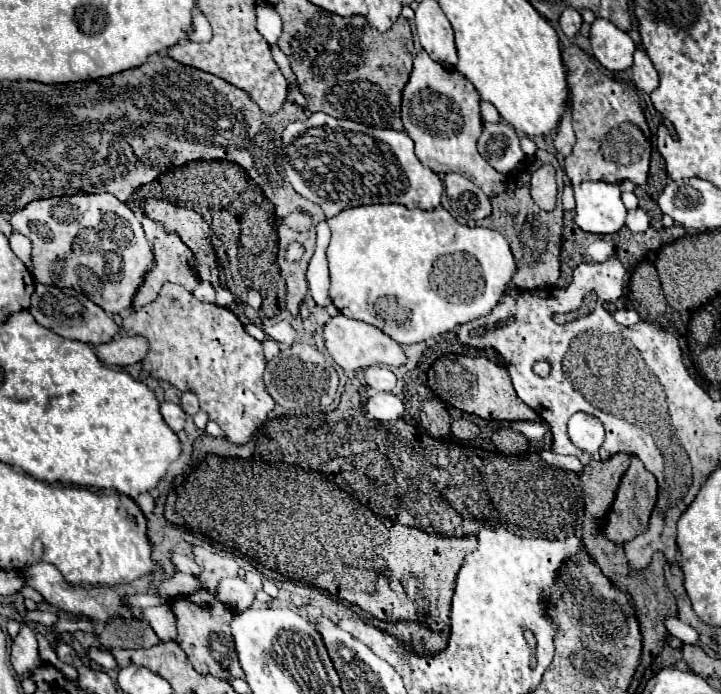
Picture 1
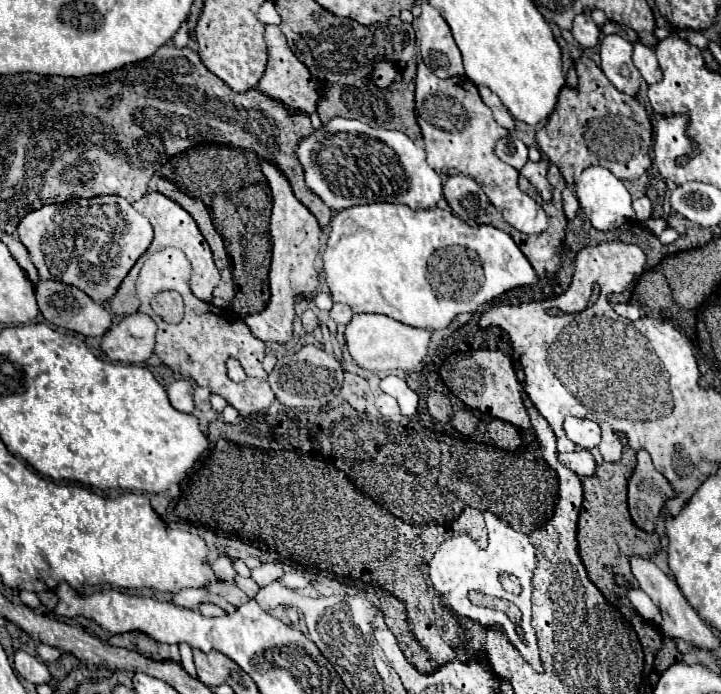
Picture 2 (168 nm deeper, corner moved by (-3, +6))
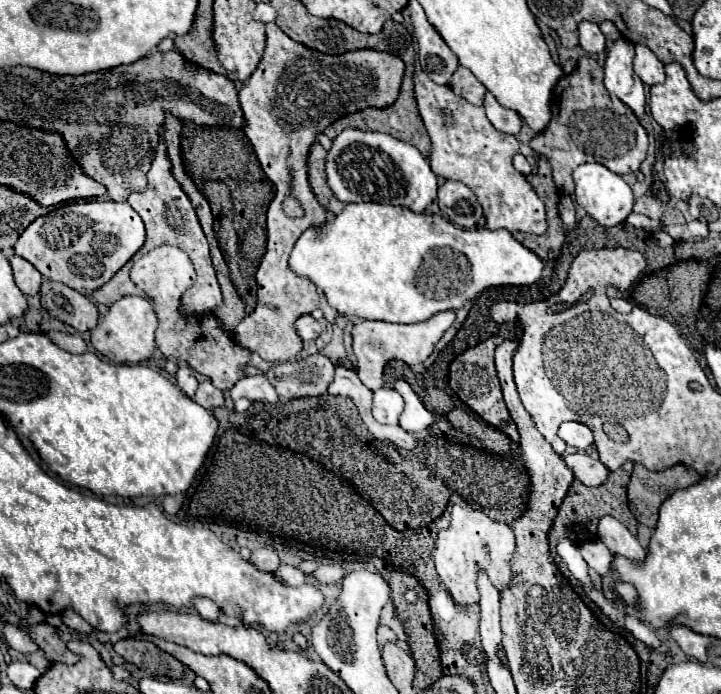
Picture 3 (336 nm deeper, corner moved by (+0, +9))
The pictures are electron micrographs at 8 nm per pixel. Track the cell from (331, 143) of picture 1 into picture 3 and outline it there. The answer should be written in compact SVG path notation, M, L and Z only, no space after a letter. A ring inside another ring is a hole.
M344 129L332 139L332 147L326 153L326 183L338 201L390 203L408 207L414 213L424 213L437 198L438 190L437 176L432 173L428 159L414 145L408 145L396 137L388 137L388 133L368 133L364 129Z

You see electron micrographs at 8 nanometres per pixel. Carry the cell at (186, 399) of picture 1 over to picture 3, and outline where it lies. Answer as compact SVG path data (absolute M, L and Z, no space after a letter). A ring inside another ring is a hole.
M202 381L198 385L198 391L194 395L194 401L198 405L202 405L204 409L212 411L212 409L216 409L216 407L220 407L224 403L224 393L220 389L216 389L210 381Z

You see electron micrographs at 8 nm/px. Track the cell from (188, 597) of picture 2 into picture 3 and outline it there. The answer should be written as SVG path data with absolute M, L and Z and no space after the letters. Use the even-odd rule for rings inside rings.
M194 597L194 601L192 601L192 605L194 605L194 609L204 617L204 619L208 619L208 621L218 621L218 605L212 601L212 599L208 599L208 597Z

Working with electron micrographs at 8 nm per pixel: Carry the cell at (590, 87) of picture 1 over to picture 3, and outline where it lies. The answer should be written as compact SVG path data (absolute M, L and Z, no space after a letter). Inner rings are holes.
M590 57L578 59L578 67L564 75L552 95L552 119L542 133L530 139L530 147L536 155L548 157L552 165L552 177L562 193L574 191L572 173L578 165L586 161L596 161L606 165L618 175L636 173L640 163L646 159L648 135L640 125L638 117L624 105L618 97L612 99L602 83L604 69Z

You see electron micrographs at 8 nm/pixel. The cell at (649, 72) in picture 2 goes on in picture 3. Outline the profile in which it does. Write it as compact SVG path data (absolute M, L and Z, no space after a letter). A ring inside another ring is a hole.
M636 45L634 71L646 85L656 85L664 81L664 65L646 45Z

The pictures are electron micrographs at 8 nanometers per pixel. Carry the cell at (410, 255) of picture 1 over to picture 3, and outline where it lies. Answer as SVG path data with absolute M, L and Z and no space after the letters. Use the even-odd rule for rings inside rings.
M348 203L334 221L304 231L294 245L290 265L298 275L320 287L328 305L336 311L390 323L422 323L436 313L458 311L488 287L532 285L544 271L538 255L520 245L506 229L460 229L442 215L412 213L406 207L382 203Z

